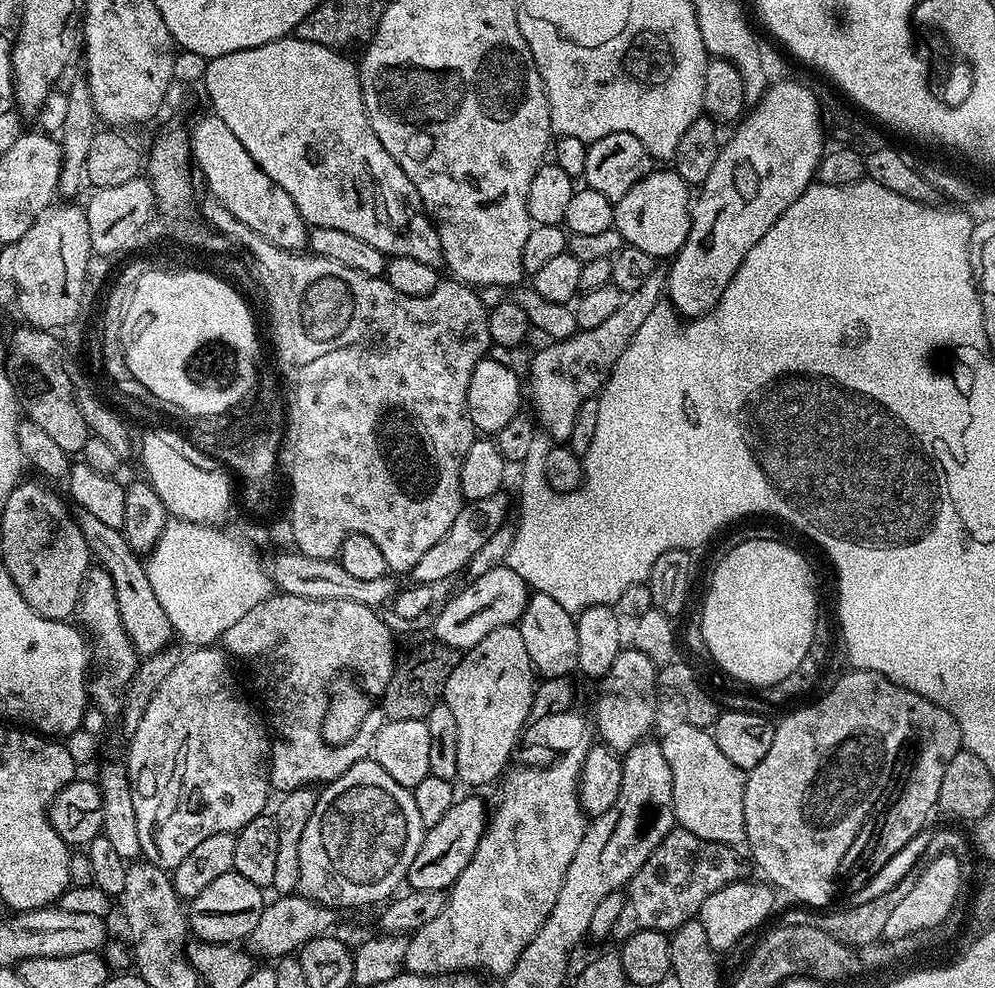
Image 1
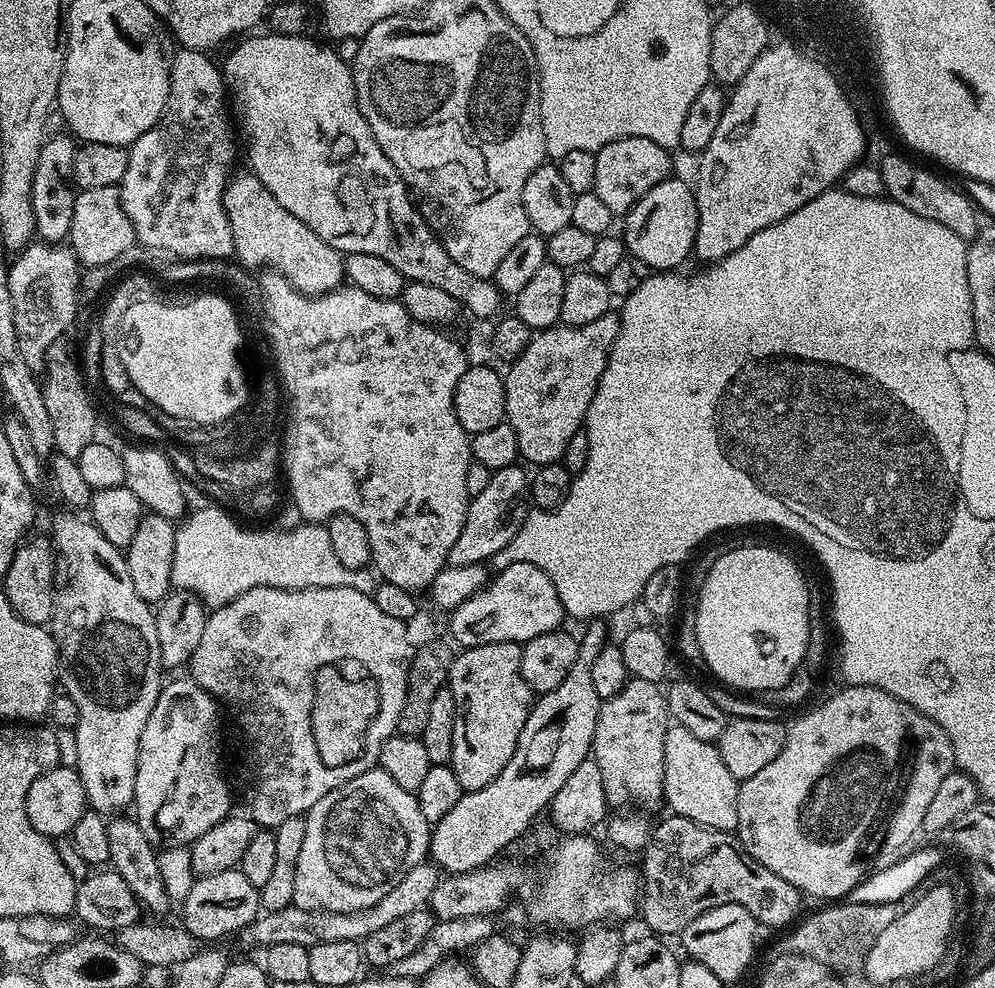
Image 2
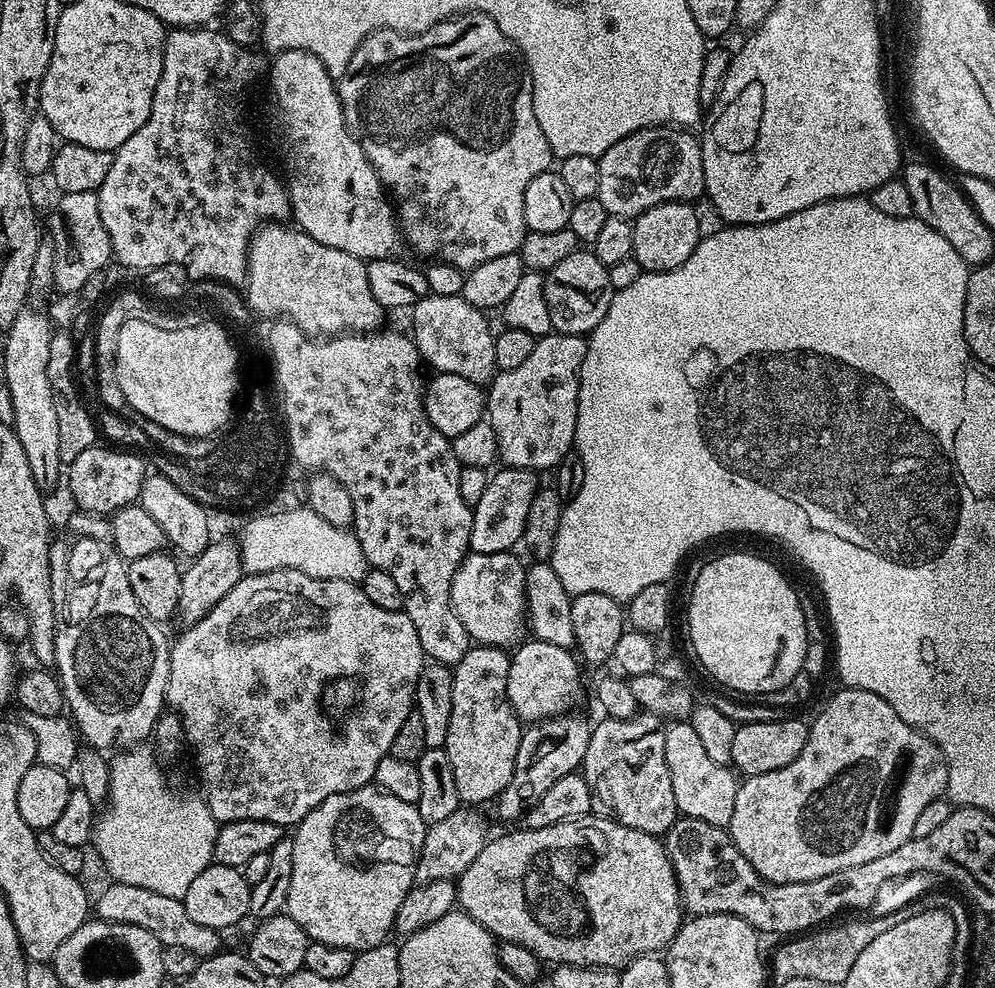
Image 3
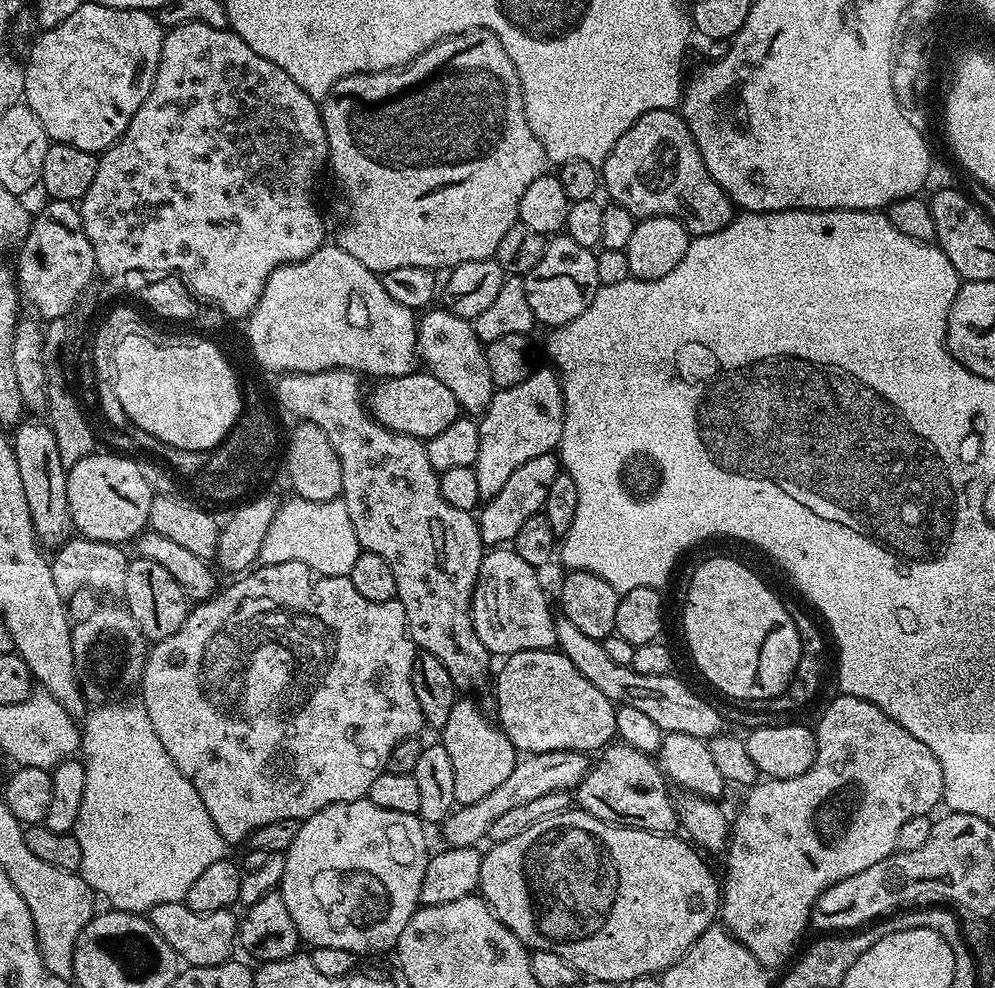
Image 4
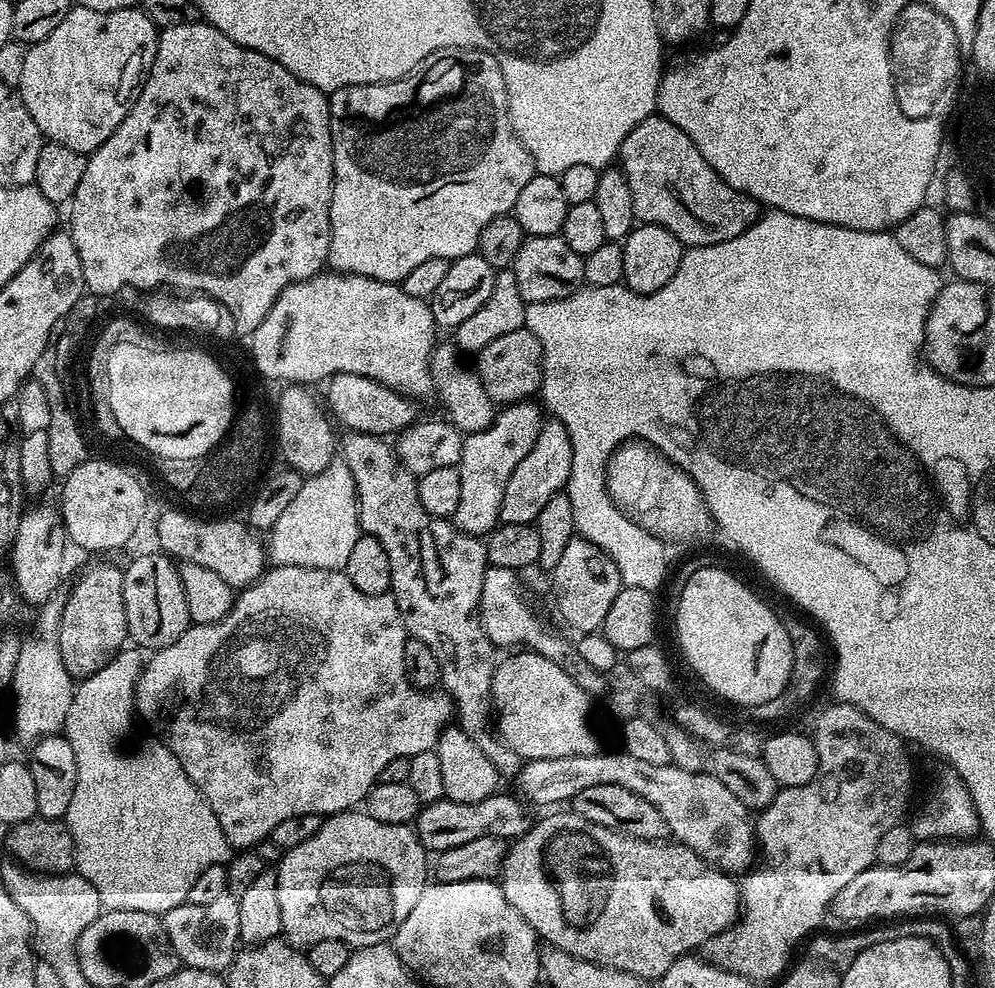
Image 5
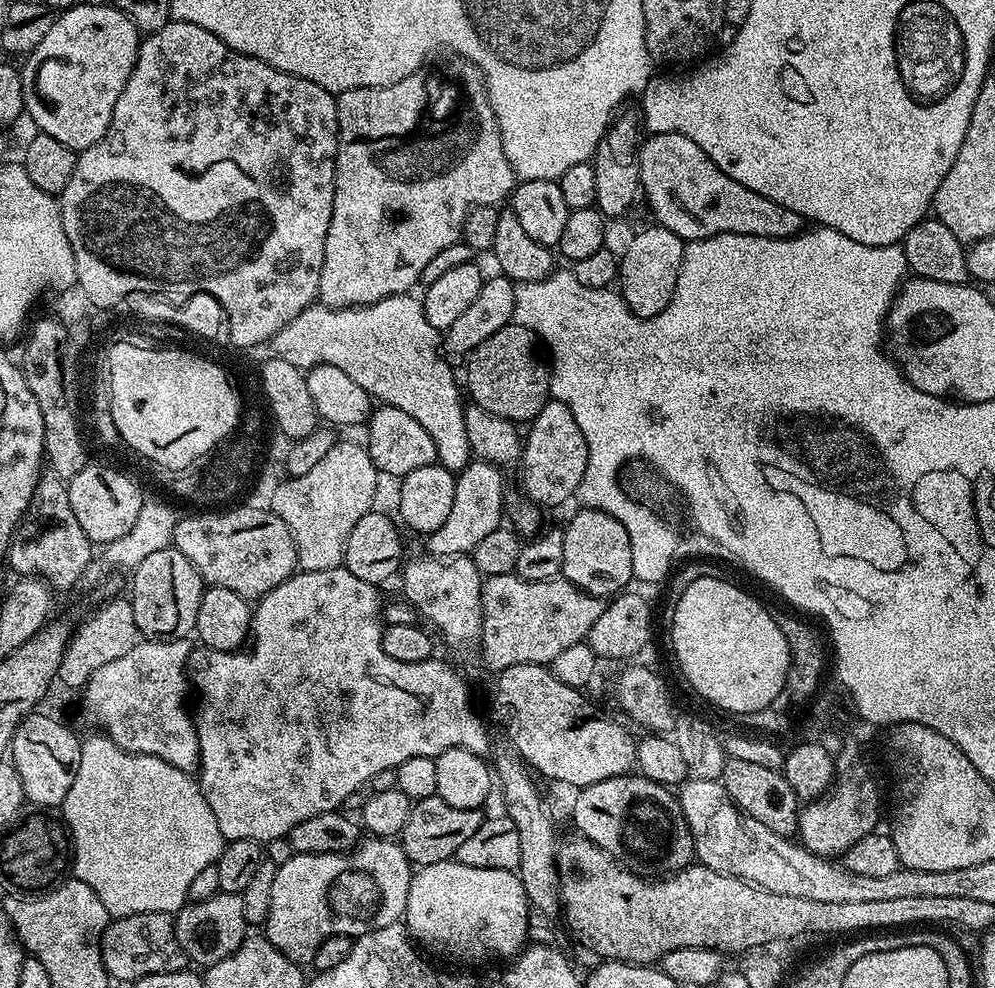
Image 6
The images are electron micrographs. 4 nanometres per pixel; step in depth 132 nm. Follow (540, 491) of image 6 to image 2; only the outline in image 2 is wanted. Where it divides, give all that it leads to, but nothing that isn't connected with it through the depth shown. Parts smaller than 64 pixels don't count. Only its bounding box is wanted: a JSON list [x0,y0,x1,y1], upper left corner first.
[448,466,530,567]

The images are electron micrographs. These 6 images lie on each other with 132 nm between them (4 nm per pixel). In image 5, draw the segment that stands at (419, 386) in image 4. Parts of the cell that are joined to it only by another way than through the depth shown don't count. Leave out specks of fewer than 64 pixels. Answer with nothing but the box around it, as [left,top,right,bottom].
[326,372,418,438]

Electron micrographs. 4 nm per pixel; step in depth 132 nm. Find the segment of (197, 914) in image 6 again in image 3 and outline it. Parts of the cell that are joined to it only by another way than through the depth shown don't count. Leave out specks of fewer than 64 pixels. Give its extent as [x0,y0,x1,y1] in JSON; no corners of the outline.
[95,882,221,958]

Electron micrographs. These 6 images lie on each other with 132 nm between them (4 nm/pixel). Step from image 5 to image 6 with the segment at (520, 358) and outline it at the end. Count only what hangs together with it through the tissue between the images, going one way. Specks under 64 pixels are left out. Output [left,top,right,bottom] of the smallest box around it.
[466,322,550,426]

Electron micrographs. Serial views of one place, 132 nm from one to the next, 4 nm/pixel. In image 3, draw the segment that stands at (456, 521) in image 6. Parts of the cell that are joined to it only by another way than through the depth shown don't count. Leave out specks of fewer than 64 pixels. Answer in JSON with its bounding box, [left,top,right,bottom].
[486,331,588,469]

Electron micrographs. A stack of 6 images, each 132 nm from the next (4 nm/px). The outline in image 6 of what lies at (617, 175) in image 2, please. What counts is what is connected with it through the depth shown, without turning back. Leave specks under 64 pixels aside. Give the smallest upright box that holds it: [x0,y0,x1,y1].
[640,132,805,242]

